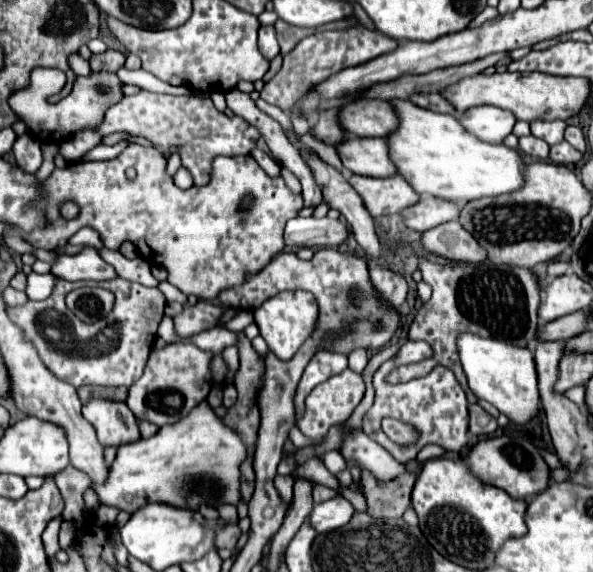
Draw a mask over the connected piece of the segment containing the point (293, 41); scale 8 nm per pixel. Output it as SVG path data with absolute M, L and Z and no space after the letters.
M276 20L276 34L278 34L278 42L280 42L280 52L286 54L290 52L304 36L306 36L306 28L298 28L298 26L292 26L284 20Z

